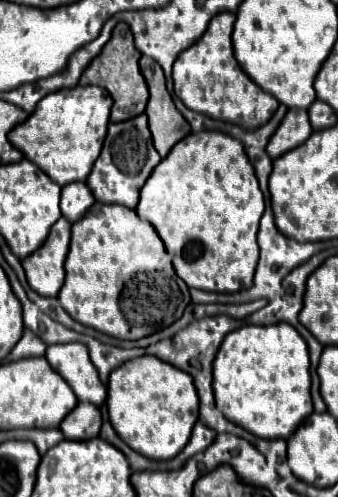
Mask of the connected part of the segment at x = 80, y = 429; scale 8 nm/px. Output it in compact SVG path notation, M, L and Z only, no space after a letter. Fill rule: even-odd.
M79 403L61 423L59 427L65 435L65 439L73 441L85 441L95 439L101 429L101 413L95 405Z

